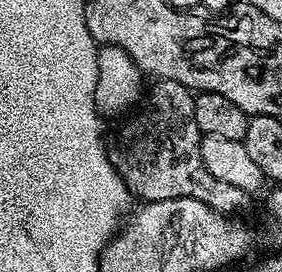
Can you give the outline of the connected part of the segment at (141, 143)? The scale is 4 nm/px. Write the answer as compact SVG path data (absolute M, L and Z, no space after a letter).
M156 79L155 84L144 91L140 101L118 121L119 129L106 137L107 157L132 197L143 202L168 200L169 198L197 198L213 210L224 214L239 214L249 200L249 193L237 190L237 186L229 186L213 178L209 170L205 170L205 162L201 158L201 133L193 118L195 96L192 89L181 82Z

